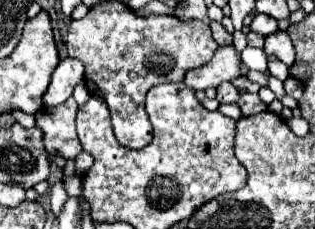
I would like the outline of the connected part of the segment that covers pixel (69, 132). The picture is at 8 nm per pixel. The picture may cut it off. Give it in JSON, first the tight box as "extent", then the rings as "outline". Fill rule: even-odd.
{"extent":[35,98,83,160],"outline":[[[69,98],[67,102],[49,108],[41,108],[35,118],[37,126],[43,130],[45,148],[51,156],[63,156],[65,160],[75,158],[83,148],[79,144],[77,132],[75,132],[75,114],[77,114],[77,102]]]}

